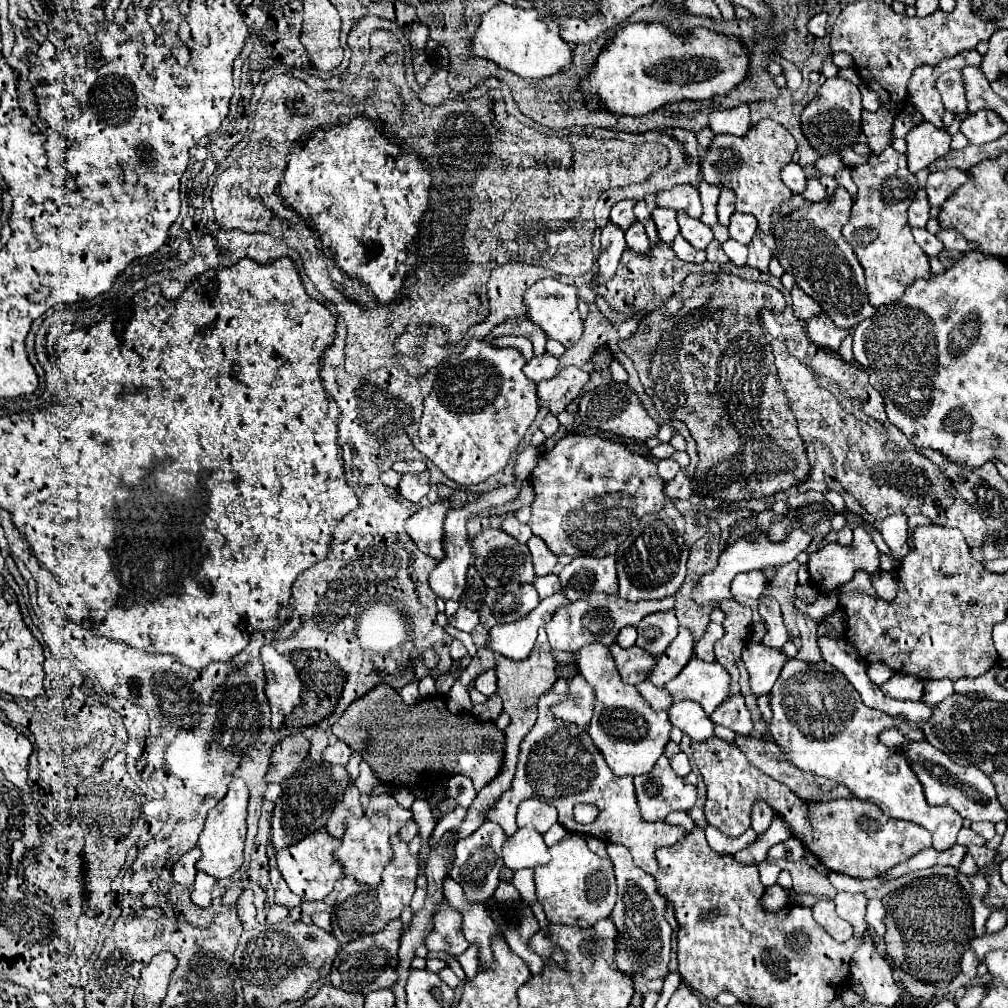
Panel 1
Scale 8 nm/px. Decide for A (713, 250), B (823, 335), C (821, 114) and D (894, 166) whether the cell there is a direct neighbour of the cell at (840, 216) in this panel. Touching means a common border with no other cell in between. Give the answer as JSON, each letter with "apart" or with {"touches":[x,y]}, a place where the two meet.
{"A":"apart","B":{"touches":[834,323]},"C":"apart","D":{"touches":[857,258]}}

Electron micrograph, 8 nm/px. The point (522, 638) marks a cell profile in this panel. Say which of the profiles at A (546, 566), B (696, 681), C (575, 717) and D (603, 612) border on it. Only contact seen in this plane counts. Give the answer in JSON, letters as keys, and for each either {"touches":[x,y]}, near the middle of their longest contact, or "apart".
{"A":"apart","B":"apart","C":"apart","D":{"touches":[554,613]}}

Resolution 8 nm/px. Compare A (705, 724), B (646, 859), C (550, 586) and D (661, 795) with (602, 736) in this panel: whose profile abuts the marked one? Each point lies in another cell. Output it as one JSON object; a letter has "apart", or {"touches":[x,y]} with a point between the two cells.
{"A":{"touches":[669,719]},"B":{"touches":[605,759]},"C":"apart","D":{"touches":[651,769]}}

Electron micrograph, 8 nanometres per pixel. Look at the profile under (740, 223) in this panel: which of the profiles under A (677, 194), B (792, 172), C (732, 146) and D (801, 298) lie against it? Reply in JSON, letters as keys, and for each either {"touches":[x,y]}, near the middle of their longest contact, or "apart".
{"A":"apart","B":"apart","C":{"touches":[752,215]},"D":"apart"}

